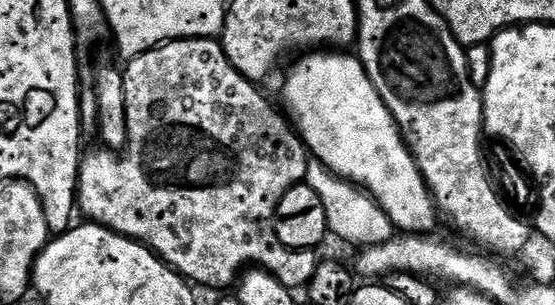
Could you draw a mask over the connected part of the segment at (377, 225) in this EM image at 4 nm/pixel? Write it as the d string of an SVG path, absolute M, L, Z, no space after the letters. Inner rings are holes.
M317 163L307 164L305 184L320 195L320 203L324 203L326 223L331 234L334 233L342 241L357 247L379 245L395 236L396 230L388 215L374 202L369 193L358 188L357 185L344 181L336 174L331 173L325 165Z

